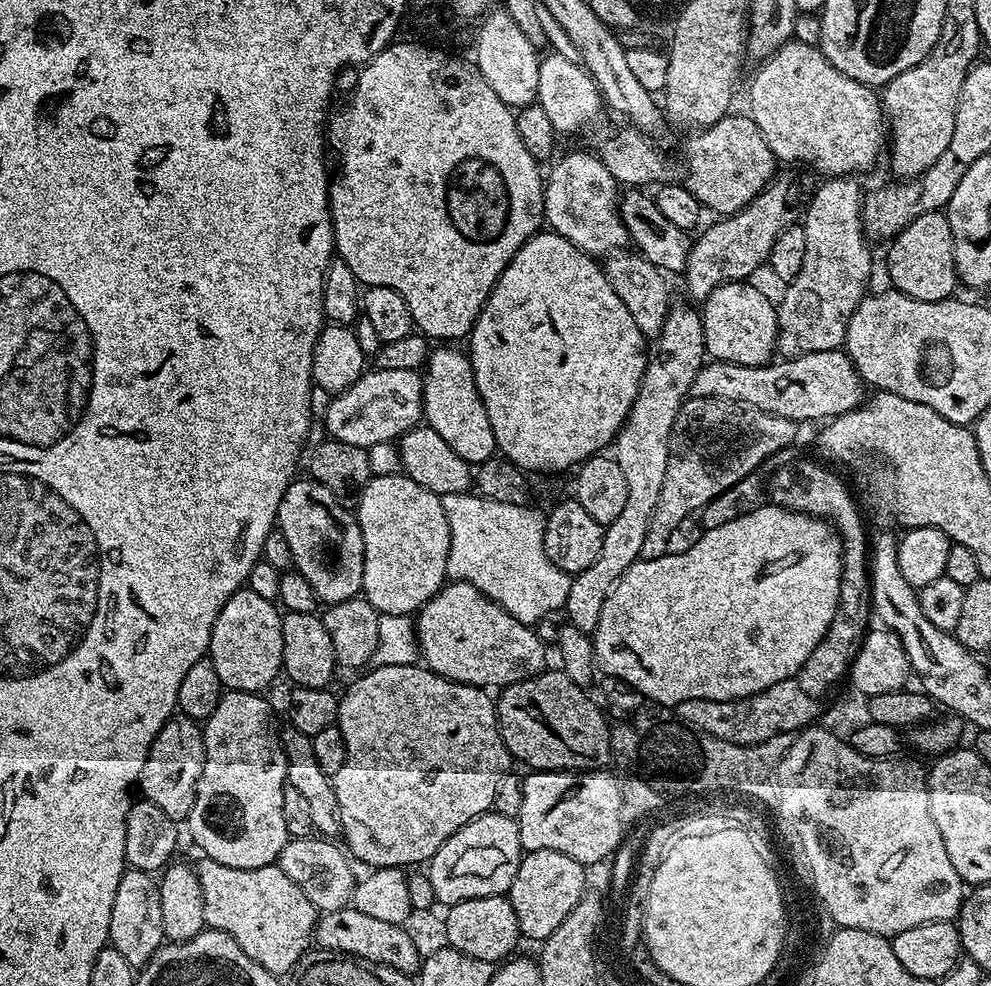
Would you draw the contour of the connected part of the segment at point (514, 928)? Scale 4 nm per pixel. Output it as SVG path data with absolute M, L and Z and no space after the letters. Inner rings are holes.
M507 895L466 898L466 902L451 905L442 917L448 939L447 947L462 954L470 954L470 958L482 958L493 965L509 959L517 951L516 943L522 940L518 914L514 914L514 906Z

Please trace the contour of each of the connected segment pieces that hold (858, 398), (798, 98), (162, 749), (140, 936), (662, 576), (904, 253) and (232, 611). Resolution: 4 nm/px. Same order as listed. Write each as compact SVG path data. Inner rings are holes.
M837 349L780 358L757 368L730 362L708 362L697 374L694 388L700 396L746 404L749 408L757 408L766 414L778 414L780 418L790 418L797 422L827 422L834 416L841 416L860 407L866 399L866 385L860 379L847 351Z
M795 39L783 44L761 64L764 65L757 70L748 88L747 111L758 130L762 130L762 138L766 138L766 146L770 146L777 161L805 164L821 172L824 178L851 177L858 172L870 171L879 160L881 163L890 132L886 127L884 106L875 87L846 78L842 70L830 66L817 45L804 45Z
M174 714L158 730L154 742L150 746L150 754L146 758L146 766L142 766L142 774L138 781L138 792L141 797L154 806L158 806L165 812L166 818L177 822L187 821L190 810L194 810L194 798L196 797L196 787L202 778L202 766L204 765L204 734L201 725L189 716Z
M128 868L122 874L122 878L118 882L118 890L114 894L114 906L110 906L110 934L108 935L111 947L118 950L118 954L122 954L122 958L126 958L126 962L130 962L133 970L139 970L150 962L150 958L165 943L164 931L162 930L162 898L160 897L160 885L157 877L150 872L143 872L137 868Z
M765 502L761 504L759 508L755 508L755 510L750 514L742 514L742 518L734 518L733 520L718 522L712 528L704 530L701 537L698 538L698 542L694 543L694 546L690 546L690 550L687 550L684 554L667 553L667 555L654 558L653 560L641 558L631 564L631 566L626 570L626 574L622 574L622 578L618 578L618 582L612 588L612 593L606 598L606 606L602 606L602 618L598 618L598 626L596 627L595 632L591 633L592 648L596 651L596 662L599 671L603 673L605 677L620 679L623 683L628 684L632 690L640 692L645 701L650 702L650 700L653 700L656 704L669 704L669 706L675 706L682 702L686 702L687 699L708 699L720 701L741 700L744 697L756 695L759 691L766 690L767 687L774 686L775 683L793 679L802 670L802 666L806 662L806 658L810 658L811 652L814 651L814 646L818 646L818 642L822 642L822 638L826 634L826 630L834 618L836 607L840 601L840 579L842 578L843 565L844 543L840 540L840 533L837 532L827 520L821 517L808 516L805 512L794 512L787 506L781 506L781 508L779 508L776 504Z
M943 211L922 214L914 218L887 245L888 264L892 287L918 302L938 302L949 299L958 288L954 262L954 238L950 222ZM889 247L889 248L888 248Z
M248 587L239 588L214 620L207 659L214 662L218 678L225 689L234 692L263 693L281 675L282 612L273 601L254 594Z

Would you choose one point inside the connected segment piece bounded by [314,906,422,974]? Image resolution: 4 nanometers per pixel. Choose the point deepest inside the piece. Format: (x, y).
(347, 931)

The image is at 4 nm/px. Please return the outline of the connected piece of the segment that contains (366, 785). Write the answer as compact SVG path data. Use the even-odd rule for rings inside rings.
M419 663L407 664L406 666L382 666L381 668L373 667L372 672L368 672L365 676L360 676L348 689L345 690L344 696L339 697L340 701L340 715L338 717L338 727L342 730L342 738L346 738L346 762L342 762L342 770L338 770L330 777L332 781L332 789L338 800L338 814L340 815L340 830L342 833L343 843L346 845L347 851L351 853L353 857L357 856L362 863L368 864L369 869L373 868L404 868L409 866L408 864L420 864L431 860L432 855L435 854L439 848L448 841L452 835L458 830L462 830L462 826L466 826L474 818L484 815L486 812L492 811L492 803L494 802L494 793L498 790L498 782L504 777L509 775L510 766L513 767L514 761L512 756L506 750L506 746L502 742L502 734L500 733L500 727L496 724L496 706L493 697L488 697L489 694L483 687L476 687L472 684L463 684L460 681L452 681L448 677L439 676L436 672L432 672L427 666L421 666Z

